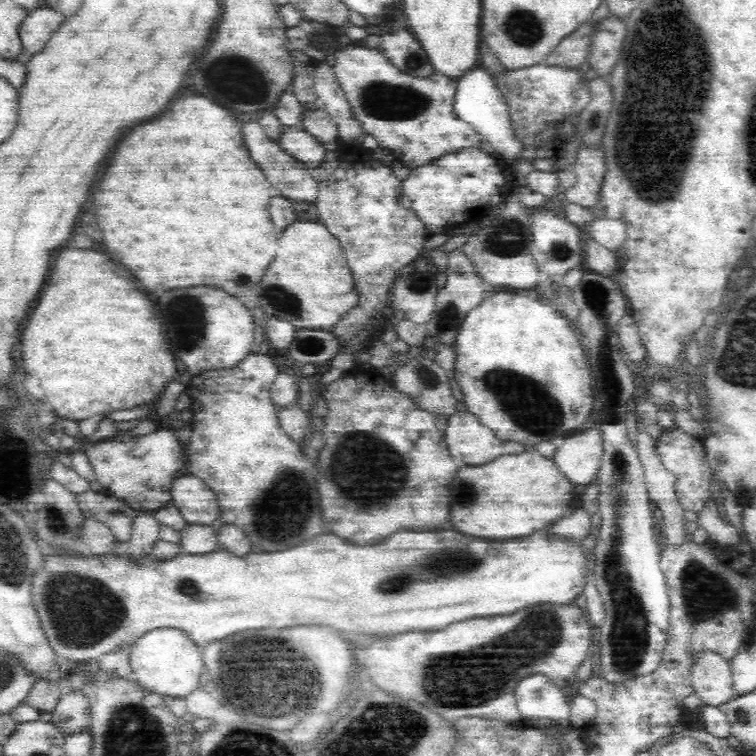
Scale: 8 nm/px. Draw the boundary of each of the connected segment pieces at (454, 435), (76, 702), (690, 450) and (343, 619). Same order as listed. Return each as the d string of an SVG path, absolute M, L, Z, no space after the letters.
M456 412L448 416L445 439L449 451L460 464L479 465L491 463L502 452L502 441L492 431L478 423L468 412Z
M63 696L48 713L50 713L48 722L65 739L70 739L71 736L84 736L86 732L90 732L91 720L86 696Z
M676 428L669 433L664 431L658 439L658 452L660 453L660 458L664 466L676 477L674 486L676 494L678 495L678 500L682 503L685 510L699 511L704 504L710 503L710 479L713 476L704 458L705 452L702 446L700 446L700 438L687 436Z
M432 528L430 530L403 529L393 532L391 535L384 536L380 541L372 544L358 544L339 534L319 534L311 539L305 540L301 545L294 548L287 548L282 551L271 553L254 551L246 558L240 558L232 555L222 549L208 554L194 554L185 552L176 556L176 558L158 563L152 560L145 560L143 565L137 569L130 569L124 559L118 556L111 556L109 559L99 558L90 554L87 559L82 557L66 558L62 555L50 557L44 561L43 567L40 568L38 575L35 576L33 584L35 607L37 608L41 625L46 630L46 636L53 650L61 661L67 661L70 666L74 660L84 660L92 656L101 656L106 654L112 646L120 644L124 638L138 638L150 628L160 626L180 626L188 630L196 639L196 642L206 647L208 643L220 640L242 632L250 631L250 628L286 628L286 626L300 626L300 624L326 624L334 626L336 630L348 630L348 632L376 632L376 634L402 634L402 632L412 632L412 630L440 630L446 624L452 624L468 618L488 618L488 616L510 616L526 608L534 606L548 607L570 607L576 606L574 602L584 596L584 590L588 582L595 585L595 572L598 571L598 560L595 560L595 547L593 550L586 550L582 544L582 537L566 536L556 532L547 533L546 529L535 530L530 534L522 535L520 538L512 538L506 542L486 542L478 540L473 536L468 536L452 529Z

